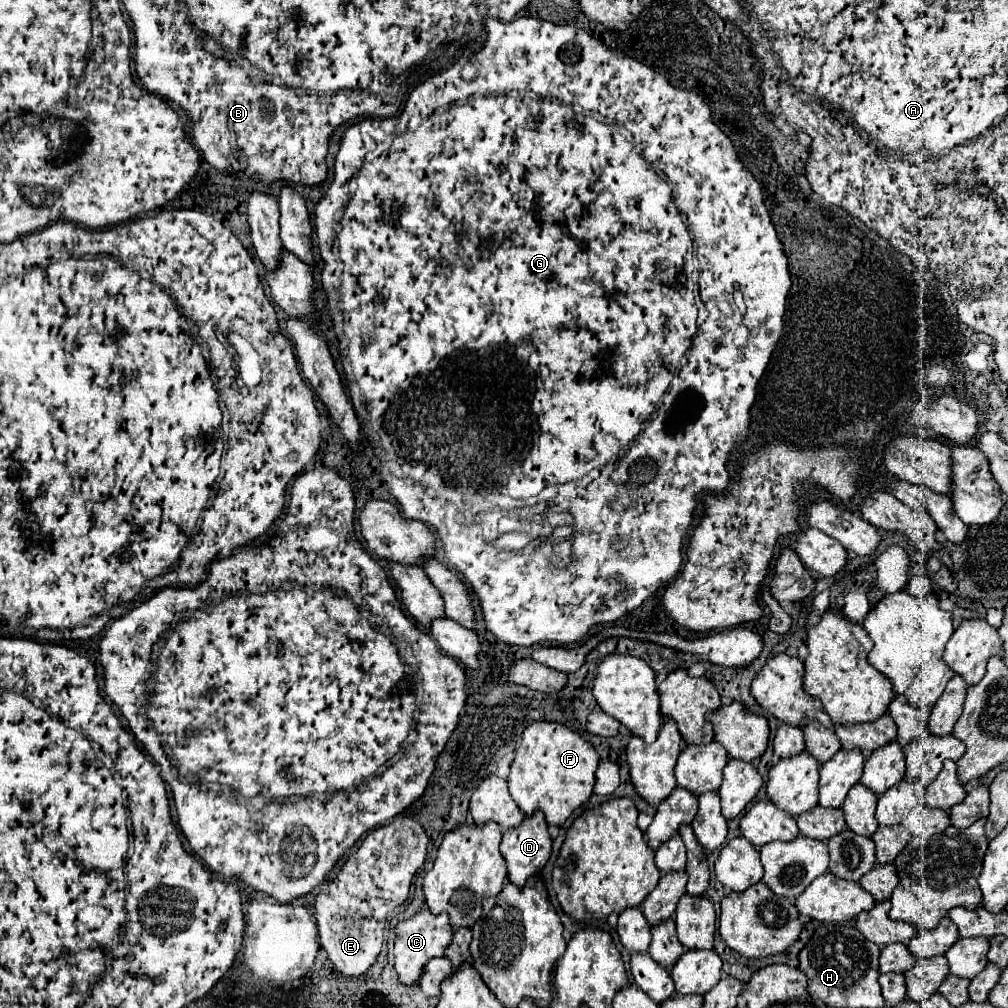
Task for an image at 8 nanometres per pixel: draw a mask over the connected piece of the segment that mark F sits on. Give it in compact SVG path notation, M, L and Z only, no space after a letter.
M534 721L524 729L522 743L516 749L516 759L508 777L510 795L524 815L542 811L548 825L562 827L564 821L590 799L598 763L598 751L578 733L558 723Z

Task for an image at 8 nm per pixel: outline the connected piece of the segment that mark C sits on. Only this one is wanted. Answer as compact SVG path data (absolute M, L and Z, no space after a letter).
M428 909L418 911L412 919L398 923L396 927L396 945L394 945L394 969L398 973L398 979L404 985L414 985L418 983L424 965L434 959L434 957L444 957L446 947L452 941L454 929L448 923L448 915L432 915Z

